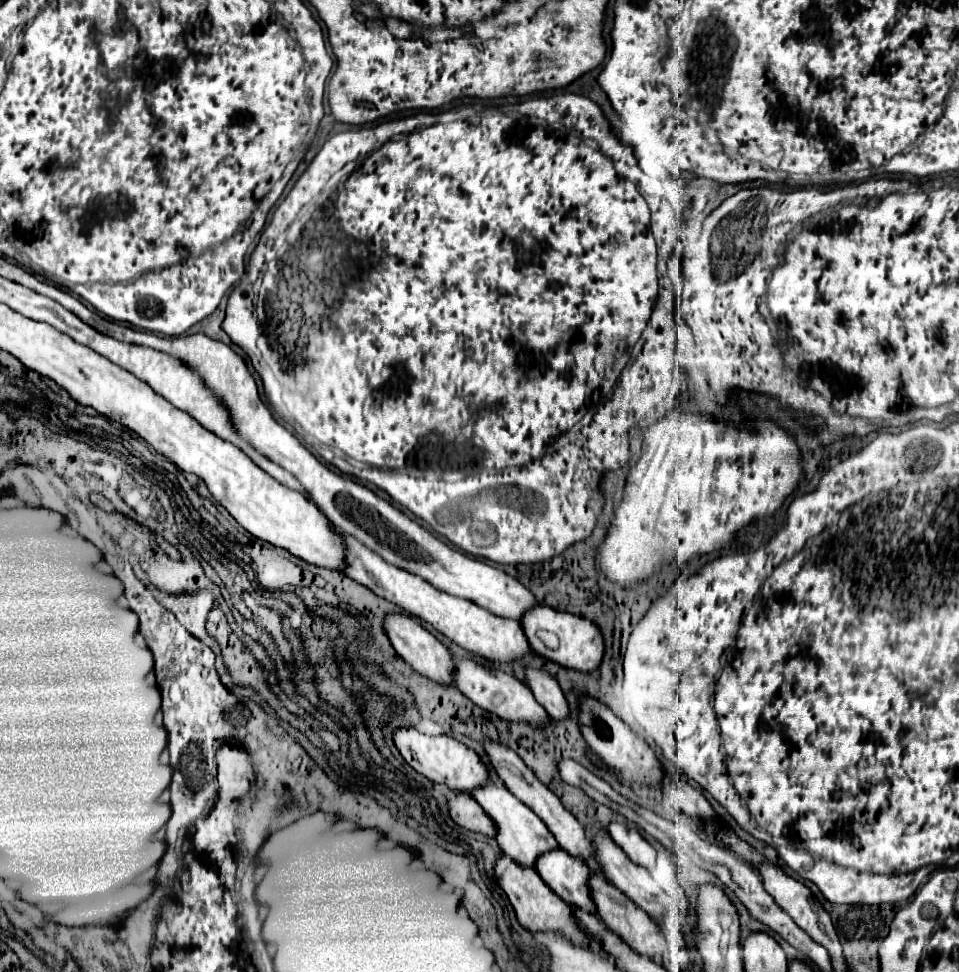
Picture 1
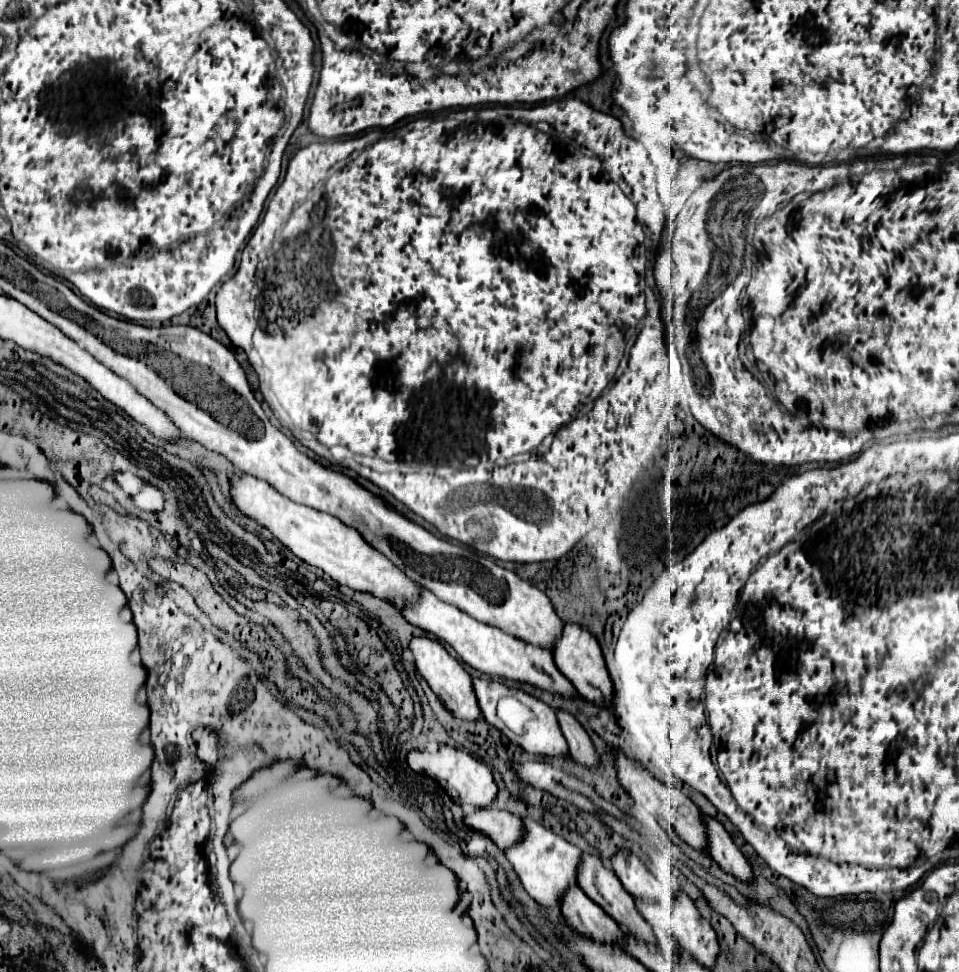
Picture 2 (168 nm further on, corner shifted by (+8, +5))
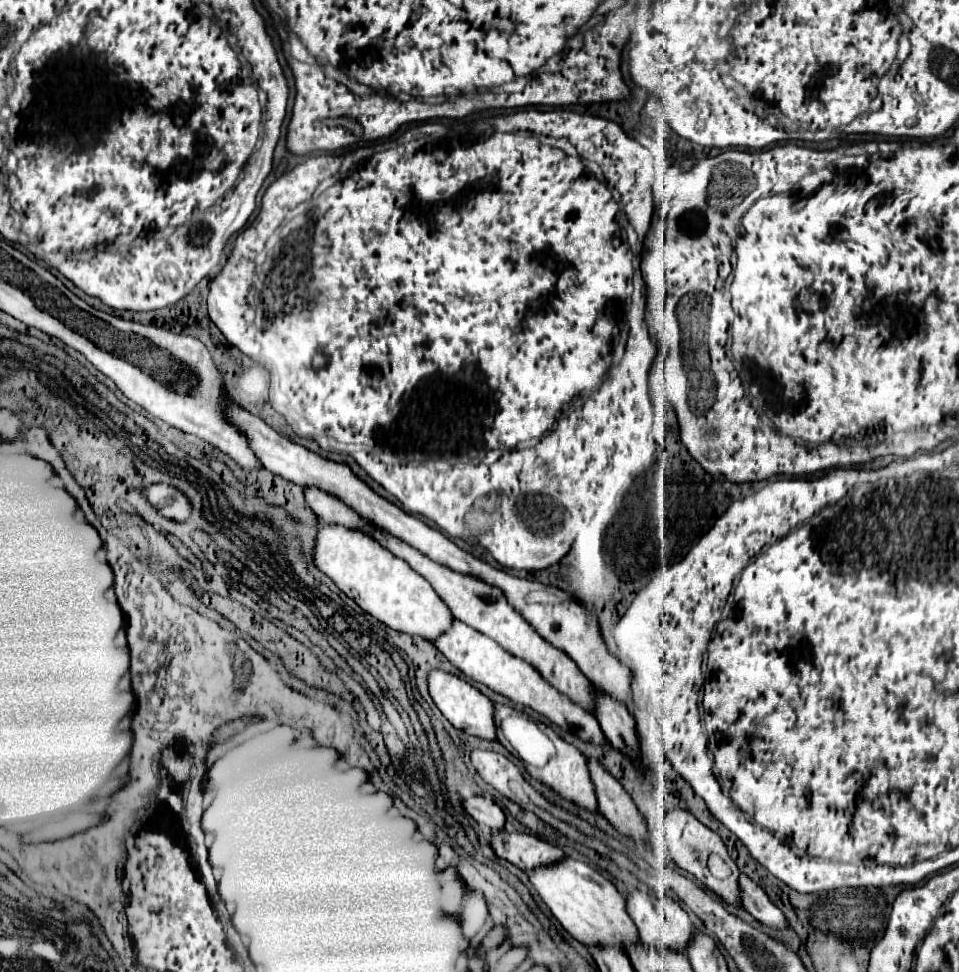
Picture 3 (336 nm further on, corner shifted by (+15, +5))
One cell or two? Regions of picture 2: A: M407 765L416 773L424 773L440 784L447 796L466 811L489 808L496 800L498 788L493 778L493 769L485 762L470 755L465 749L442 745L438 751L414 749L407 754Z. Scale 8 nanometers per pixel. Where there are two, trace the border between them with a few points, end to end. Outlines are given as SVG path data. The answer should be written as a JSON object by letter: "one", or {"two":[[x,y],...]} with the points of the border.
{"A":"one"}

